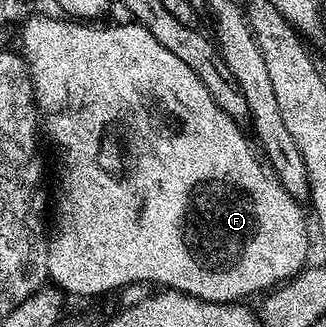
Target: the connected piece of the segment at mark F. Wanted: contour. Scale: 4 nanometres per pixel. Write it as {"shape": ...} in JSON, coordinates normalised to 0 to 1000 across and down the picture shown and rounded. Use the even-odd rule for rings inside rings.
{"shape":[[[92,52],[67,76],[67,150],[61,147],[61,171],[80,193],[80,211],[92,220],[92,251],[104,269],[104,315],[117,324],[123,349],[123,382],[153,416],[160,440],[178,453],[178,492],[190,502],[190,581],[178,590],[178,630],[160,639],[160,709],[147,725],[141,777],[147,780],[147,847],[175,881],[187,884],[193,899],[227,908],[301,908],[310,896],[347,899],[368,890],[387,872],[405,865],[454,865],[466,878],[506,878],[512,887],[540,896],[574,896],[617,920],[678,920],[684,927],[730,927],[745,914],[767,914],[776,896],[813,899],[819,890],[865,872],[890,850],[911,844],[917,832],[939,820],[945,795],[939,783],[951,774],[951,713],[939,703],[939,664],[926,654],[929,630],[905,615],[896,596],[862,569],[859,547],[850,544],[837,520],[813,489],[798,477],[794,459],[773,440],[770,422],[742,410],[745,385],[727,370],[715,370],[693,343],[675,327],[663,327],[663,303],[650,303],[650,291],[638,291],[638,266],[626,266],[626,254],[613,254],[613,229],[601,229],[601,217],[589,217],[589,205],[577,205],[577,193],[564,193],[555,180],[540,180],[540,168],[528,168],[528,156],[515,156],[515,144],[503,144],[503,131],[479,131],[479,119],[466,119],[466,95],[454,95],[436,76],[420,70],[396,70],[399,76],[337,76],[328,89],[298,89],[288,70],[242,70],[227,58],[193,58],[178,52]]]}

